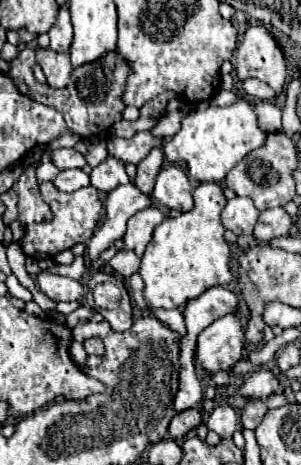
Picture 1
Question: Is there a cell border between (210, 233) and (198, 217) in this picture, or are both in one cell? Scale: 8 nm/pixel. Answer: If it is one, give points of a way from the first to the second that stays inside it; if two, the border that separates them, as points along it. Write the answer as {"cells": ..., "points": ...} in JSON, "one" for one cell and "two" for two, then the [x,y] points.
{"cells":"one","points":[[203,225]]}

